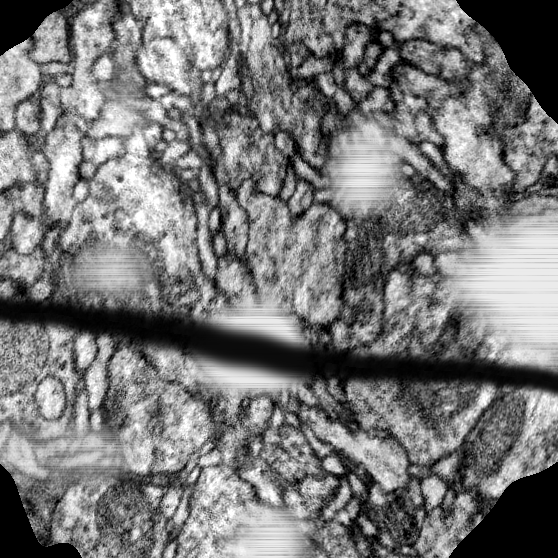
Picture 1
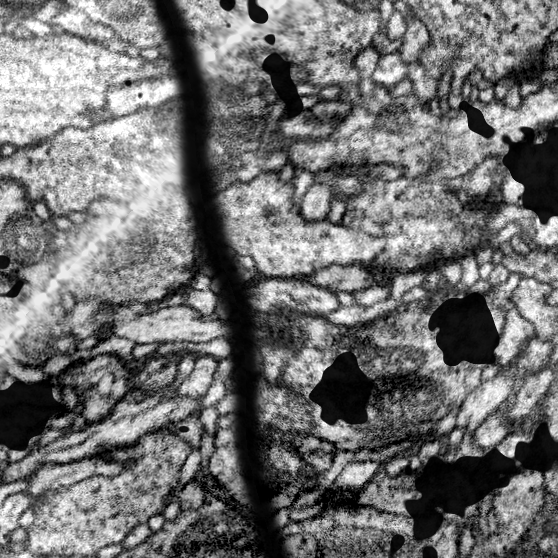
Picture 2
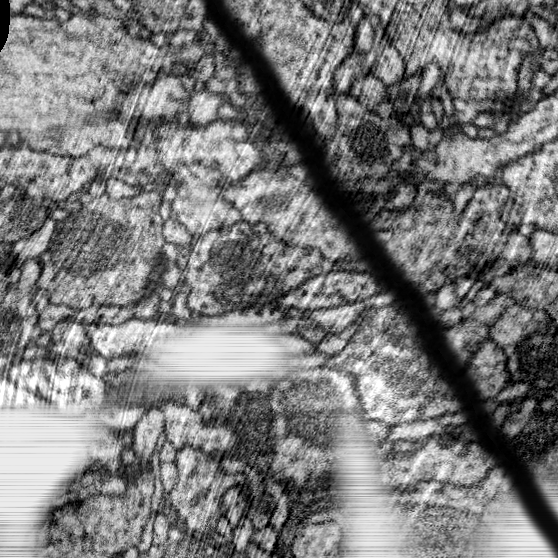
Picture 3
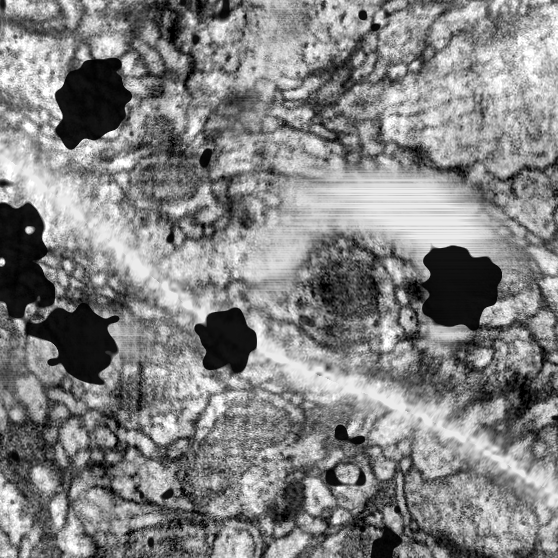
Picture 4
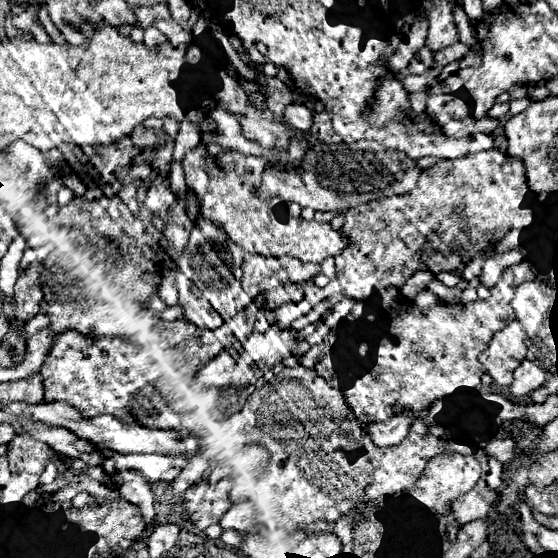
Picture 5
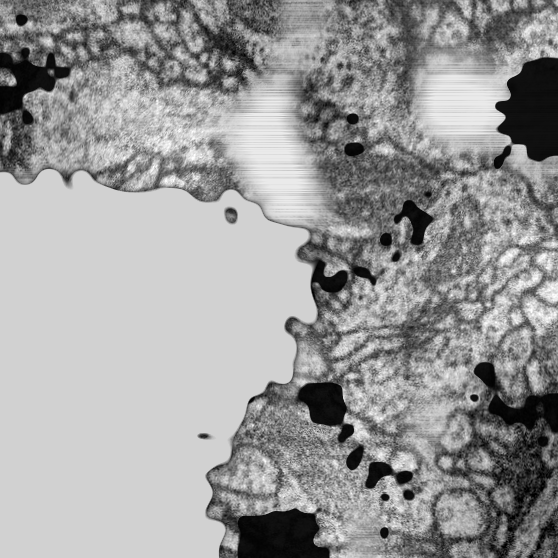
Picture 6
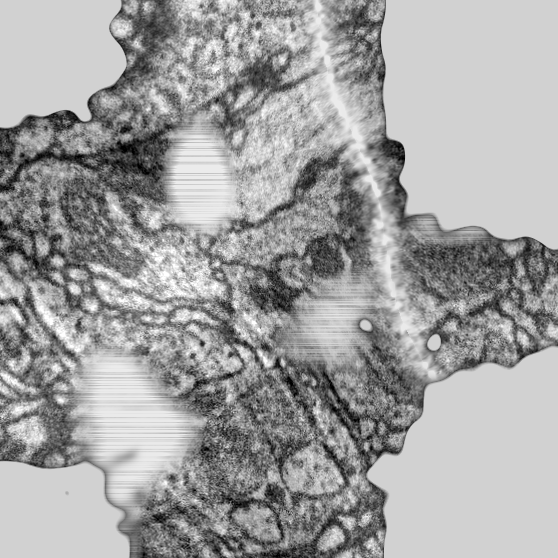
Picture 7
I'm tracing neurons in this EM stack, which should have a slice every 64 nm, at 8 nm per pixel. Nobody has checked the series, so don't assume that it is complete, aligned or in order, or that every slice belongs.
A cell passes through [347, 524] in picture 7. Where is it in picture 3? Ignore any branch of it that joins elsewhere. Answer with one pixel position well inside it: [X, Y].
[237, 506]

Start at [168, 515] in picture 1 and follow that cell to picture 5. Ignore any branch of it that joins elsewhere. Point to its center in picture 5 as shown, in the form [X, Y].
[165, 536]

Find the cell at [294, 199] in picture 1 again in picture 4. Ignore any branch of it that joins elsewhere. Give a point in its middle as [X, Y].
[187, 225]

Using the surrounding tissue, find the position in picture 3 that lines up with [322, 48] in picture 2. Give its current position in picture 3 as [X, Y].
[297, 61]

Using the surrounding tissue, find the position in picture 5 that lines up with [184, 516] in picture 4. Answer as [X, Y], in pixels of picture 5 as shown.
[370, 503]

